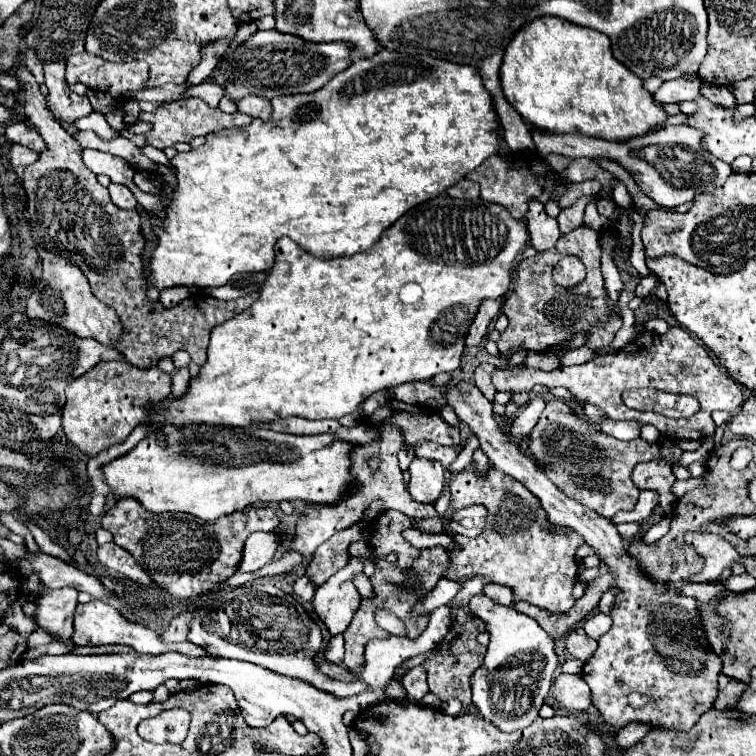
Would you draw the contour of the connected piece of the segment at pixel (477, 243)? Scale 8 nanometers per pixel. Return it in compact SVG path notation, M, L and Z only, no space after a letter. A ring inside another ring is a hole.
M438 195L430 201L424 201L416 205L414 209L406 211L392 227L380 235L378 243L372 245L372 249L364 253L356 253L350 257L338 257L338 259L316 259L310 253L302 251L296 243L292 243L288 237L282 237L276 241L276 261L272 269L268 271L268 279L264 281L264 287L260 289L260 297L256 303L252 303L246 311L234 315L222 325L216 325L212 329L210 345L208 345L208 359L200 367L198 375L190 379L190 385L182 397L172 397L166 401L160 401L156 405L150 405L146 423L152 425L152 431L158 435L158 443L166 447L166 437L162 429L166 425L174 427L186 427L186 425L224 425L224 427L248 427L248 425L266 425L280 417L302 417L302 419L342 419L344 415L352 415L358 411L360 403L370 397L376 391L392 389L404 383L412 381L426 381L432 379L436 373L448 371L452 373L460 365L460 357L464 351L464 341L468 327L478 311L478 305L482 299L496 299L500 295L506 295L510 291L510 275L514 269L514 259L520 255L520 249L528 243L528 229L522 221L514 219L504 207L498 207L496 203L488 203L484 199L452 199L448 195Z

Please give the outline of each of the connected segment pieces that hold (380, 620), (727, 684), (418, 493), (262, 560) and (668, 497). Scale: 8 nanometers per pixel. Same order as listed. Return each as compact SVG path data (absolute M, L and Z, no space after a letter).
M376 609L376 611L374 611L374 619L376 619L376 623L378 623L382 629L386 629L388 633L398 635L398 637L406 637L404 623L402 623L394 613L390 613L390 611L386 611L386 609Z
M720 675L718 677L718 689L720 689L720 695L718 695L714 707L724 711L724 709L734 709L736 707L736 703L738 703L740 695L744 693L746 685L736 681L736 679L730 679L726 675Z
M414 457L408 471L410 471L408 491L410 491L412 499L416 499L420 503L432 503L440 497L440 493L446 485L442 463Z
M252 533L246 539L244 559L240 563L240 571L256 571L270 563L276 551L284 545L282 535L278 533Z
M654 459L648 463L638 463L632 471L632 480L640 490L660 491L660 505L664 507L666 517L670 519L672 509L676 505L676 497L670 492L674 483L674 475L670 465L666 465L666 459Z

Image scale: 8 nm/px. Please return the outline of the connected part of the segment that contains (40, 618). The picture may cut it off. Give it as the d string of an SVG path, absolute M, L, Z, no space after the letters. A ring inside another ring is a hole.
M42 587L44 595L36 601L36 623L42 629L48 629L56 639L70 639L72 637L72 617L78 605L78 591L76 589L56 589L48 591Z

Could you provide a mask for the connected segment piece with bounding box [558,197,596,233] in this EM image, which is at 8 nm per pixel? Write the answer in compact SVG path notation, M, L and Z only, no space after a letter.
M580 197L572 207L560 211L560 215L558 215L558 217L560 217L560 219L558 219L560 233L570 233L570 231L574 231L576 227L580 227L580 225L584 223L584 221L582 221L584 209L586 209L586 205L588 205L590 201L596 201L596 197Z

